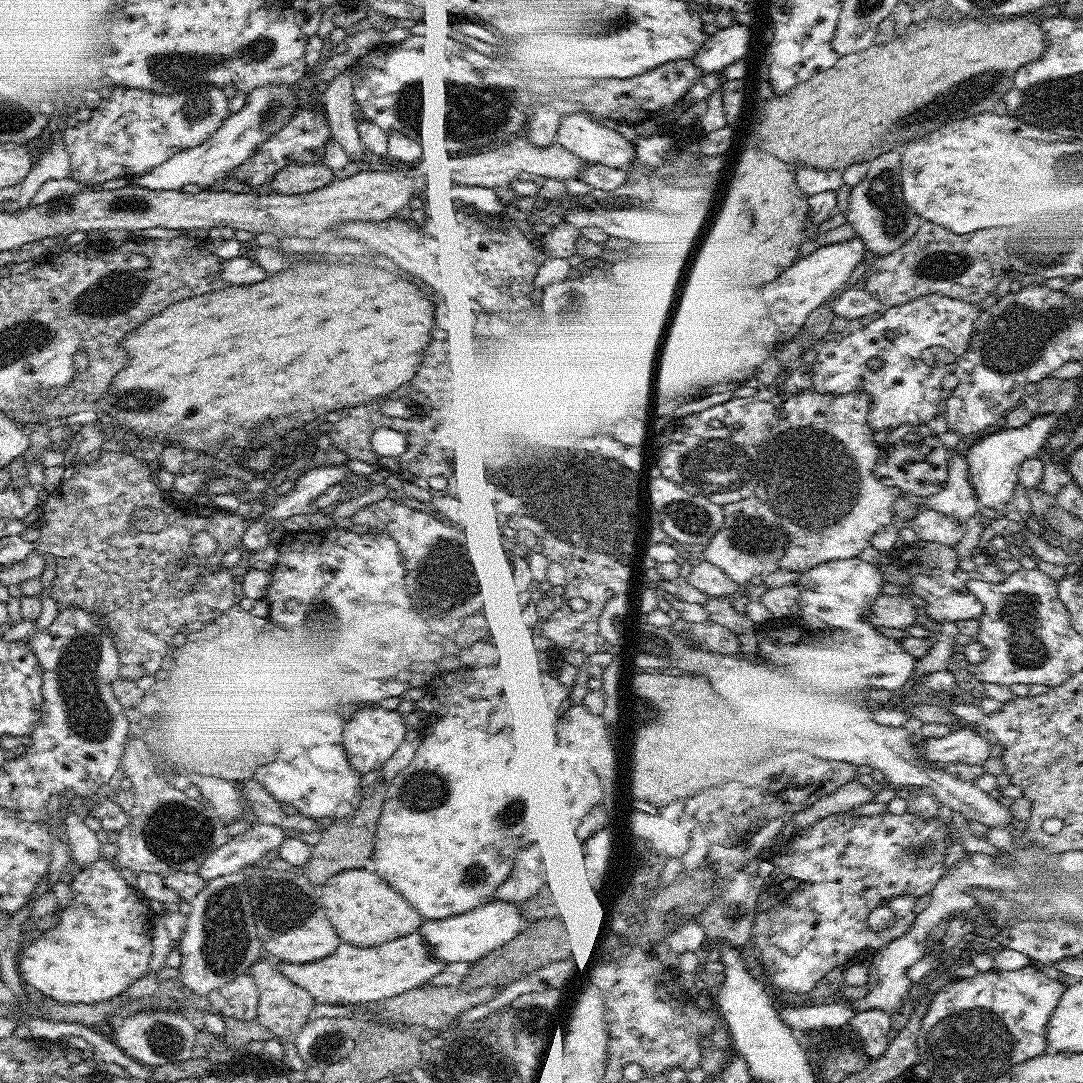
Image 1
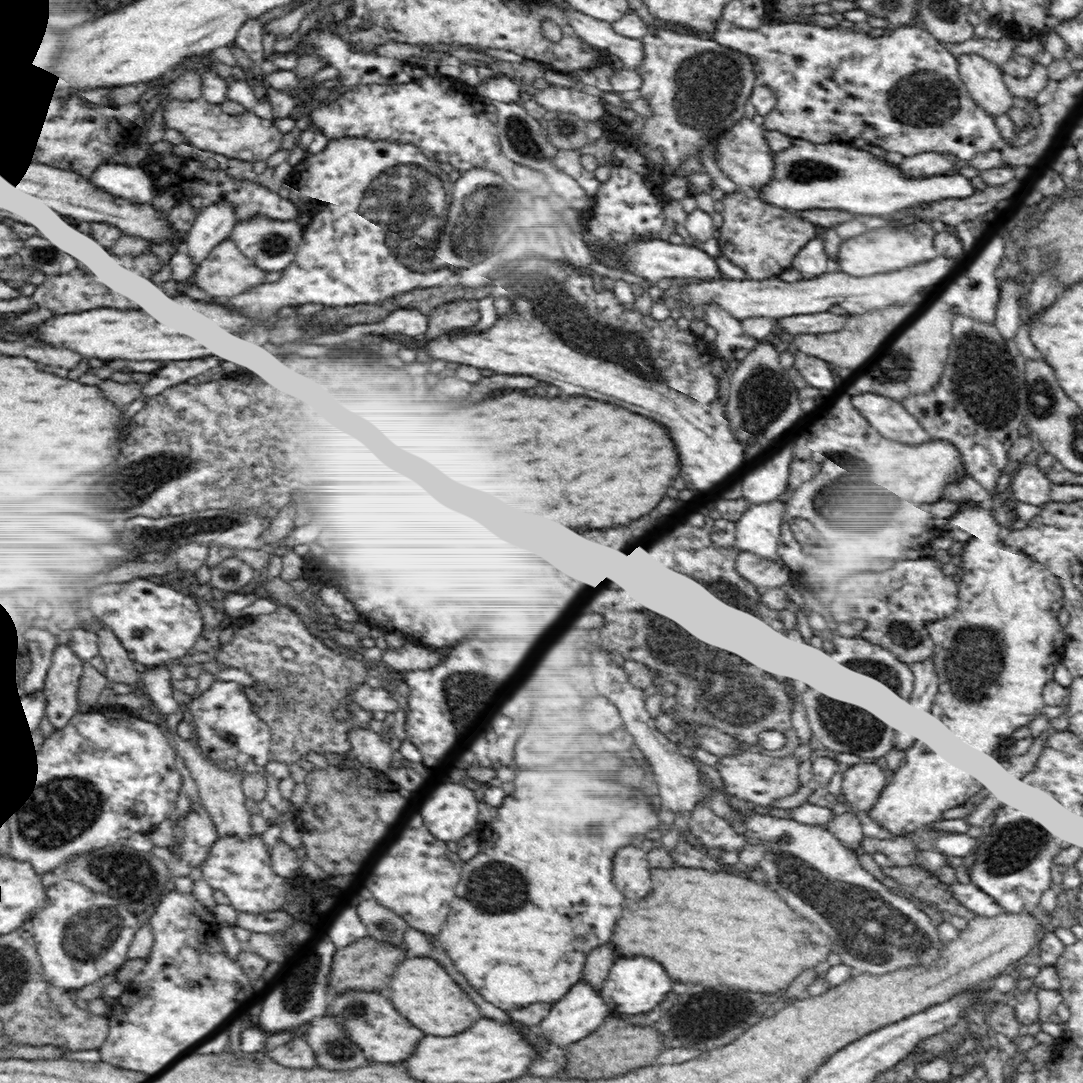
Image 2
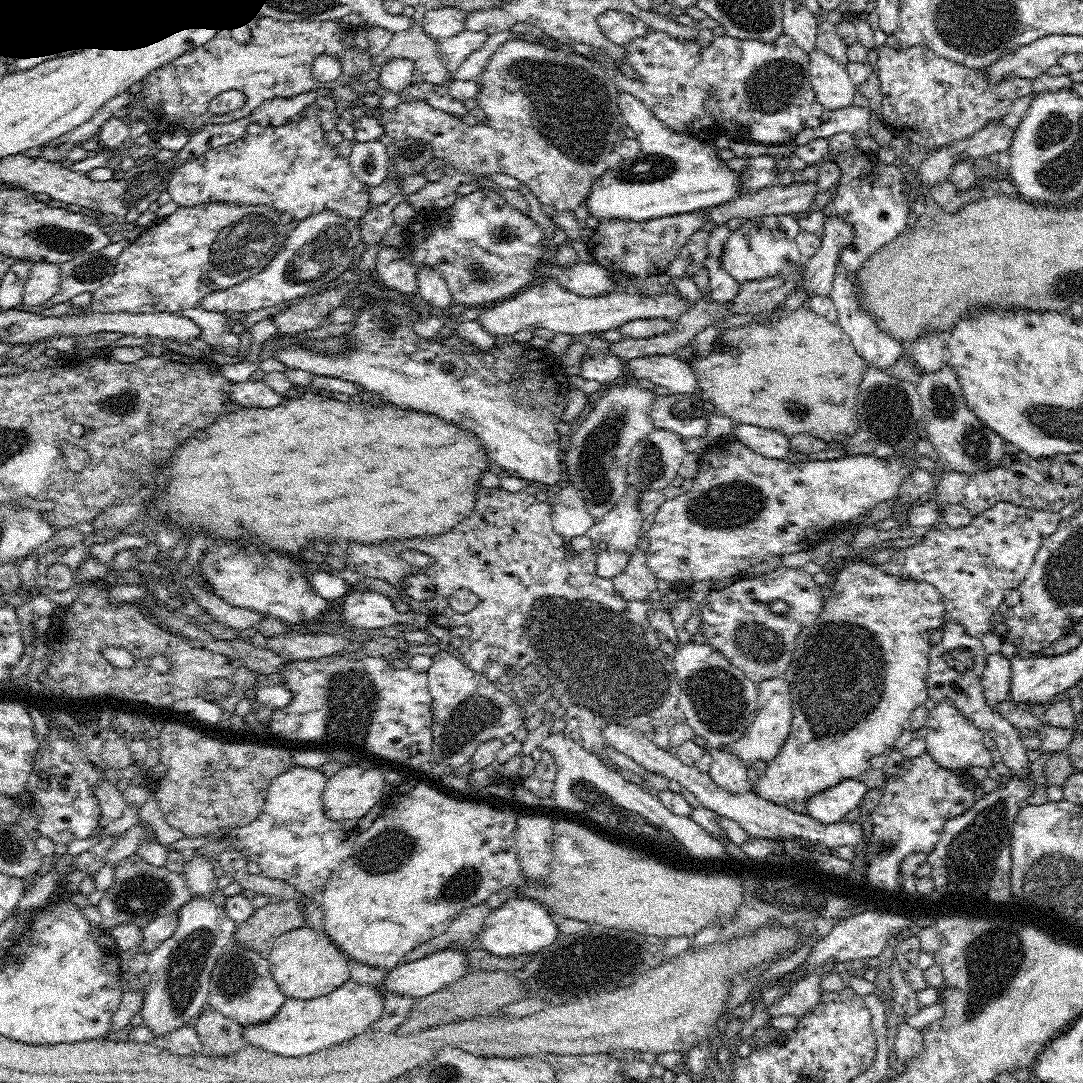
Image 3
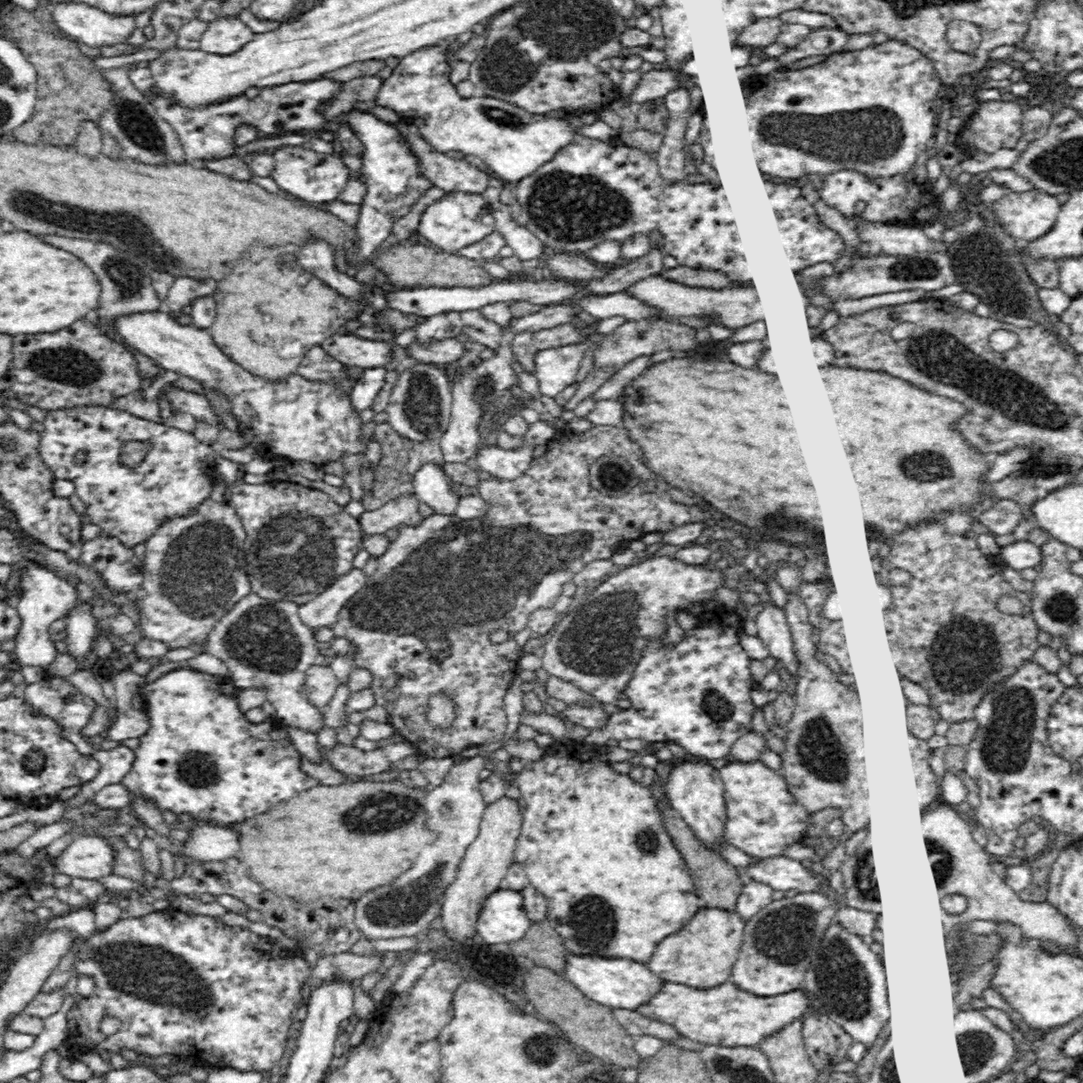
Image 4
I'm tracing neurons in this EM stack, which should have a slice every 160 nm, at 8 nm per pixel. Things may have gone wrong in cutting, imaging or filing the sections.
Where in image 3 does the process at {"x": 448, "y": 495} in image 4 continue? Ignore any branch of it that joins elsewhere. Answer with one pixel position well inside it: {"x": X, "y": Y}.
{"x": 621, "y": 528}

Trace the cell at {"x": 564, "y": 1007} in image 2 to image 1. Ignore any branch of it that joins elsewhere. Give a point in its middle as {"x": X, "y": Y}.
{"x": 465, "y": 939}

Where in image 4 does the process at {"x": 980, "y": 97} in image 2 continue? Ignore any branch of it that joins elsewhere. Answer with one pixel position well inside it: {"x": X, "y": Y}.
{"x": 224, "y": 36}

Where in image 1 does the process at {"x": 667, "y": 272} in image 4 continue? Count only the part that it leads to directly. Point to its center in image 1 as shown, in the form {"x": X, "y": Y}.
{"x": 293, "y": 180}

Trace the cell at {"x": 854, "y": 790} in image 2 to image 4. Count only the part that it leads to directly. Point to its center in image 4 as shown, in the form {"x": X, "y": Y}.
{"x": 319, "y": 686}

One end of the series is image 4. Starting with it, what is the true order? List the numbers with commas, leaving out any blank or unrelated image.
4, 1, 3, 2

